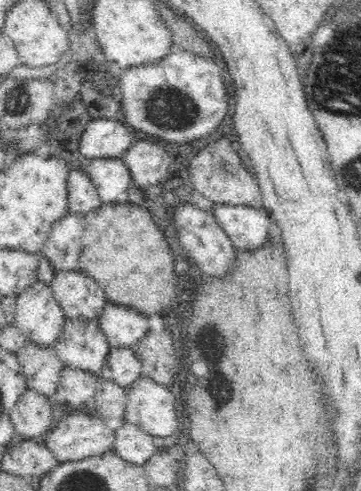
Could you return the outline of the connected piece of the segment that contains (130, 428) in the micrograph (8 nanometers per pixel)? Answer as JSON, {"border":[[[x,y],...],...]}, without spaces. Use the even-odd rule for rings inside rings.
{"border":[[[124,421],[114,433],[115,440],[111,452],[117,453],[127,462],[143,465],[153,453],[158,451],[153,441],[154,436],[130,422]]]}

